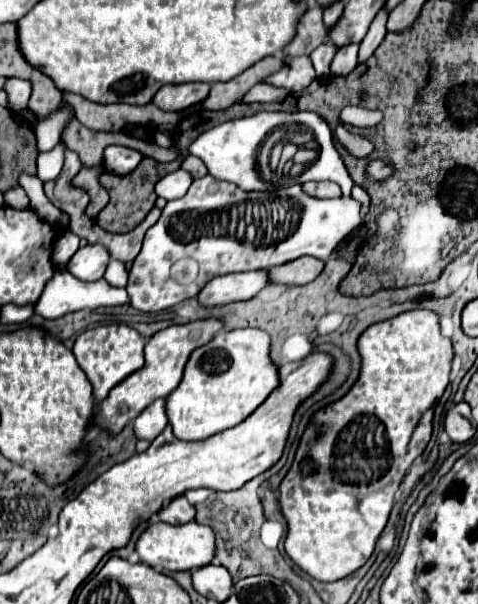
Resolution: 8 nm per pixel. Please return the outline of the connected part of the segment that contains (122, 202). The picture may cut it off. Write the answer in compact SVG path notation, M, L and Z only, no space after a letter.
M144 157L142 163L128 175L114 175L114 173L102 173L100 183L102 187L110 193L110 203L98 213L96 223L110 231L110 233L128 233L132 231L146 215L148 211L154 207L156 201L156 193L154 193L154 185L158 179L162 179L164 175L176 171L180 165L180 161L172 161L172 163L158 163L150 157Z

